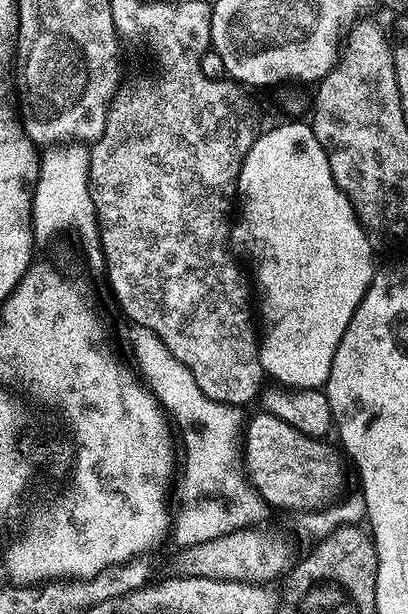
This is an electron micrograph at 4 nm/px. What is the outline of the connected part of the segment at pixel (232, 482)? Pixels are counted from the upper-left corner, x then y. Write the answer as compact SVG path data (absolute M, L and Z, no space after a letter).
M142 333L136 351L141 376L162 406L175 420L178 418L188 426L194 427L194 431L186 435L186 477L182 487L182 509L179 515L177 512L172 523L172 543L174 539L175 548L194 547L197 543L207 543L233 531L243 531L245 527L265 524L262 522L272 514L272 508L254 486L244 462L243 412L228 403L209 399L192 377L192 373L166 348L160 337Z

